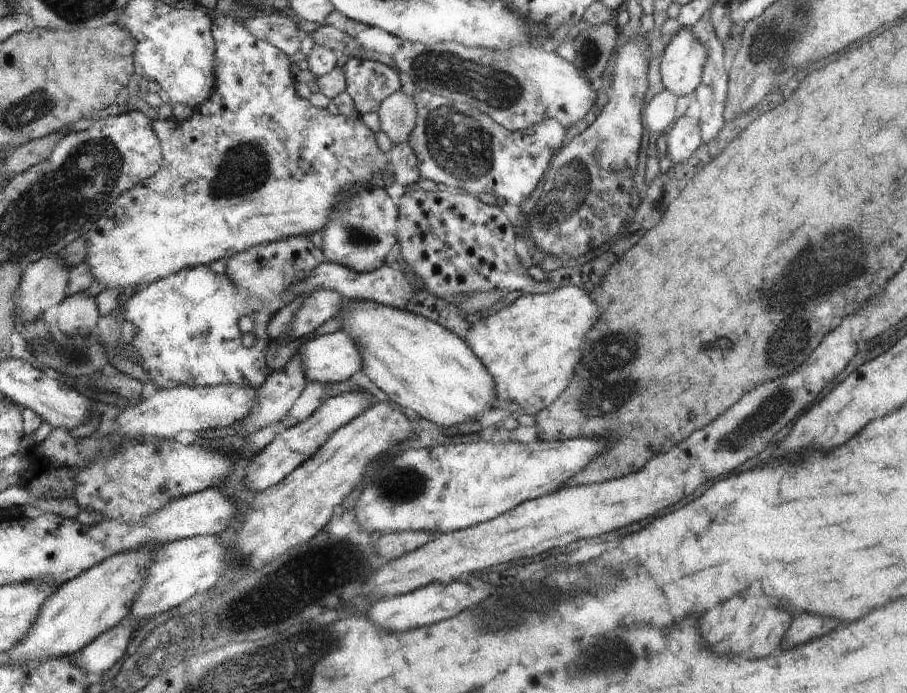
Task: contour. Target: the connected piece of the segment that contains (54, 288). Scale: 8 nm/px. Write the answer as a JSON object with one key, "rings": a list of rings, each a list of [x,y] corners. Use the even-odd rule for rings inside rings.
{"rings":[[[62,256],[46,257],[27,263],[19,288],[16,289],[12,298],[13,305],[24,321],[31,323],[37,321],[54,304],[61,305],[68,298],[72,270]]]}

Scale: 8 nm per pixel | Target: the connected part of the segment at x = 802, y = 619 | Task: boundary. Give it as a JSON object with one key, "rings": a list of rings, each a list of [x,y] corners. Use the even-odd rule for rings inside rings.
{"rings":[[[802,614],[794,618],[794,626],[791,625],[786,631],[786,640],[782,640],[782,648],[790,650],[798,644],[806,644],[810,640],[814,640],[832,632],[836,628],[836,620],[832,618],[820,618],[820,616],[810,616],[810,614]]]}

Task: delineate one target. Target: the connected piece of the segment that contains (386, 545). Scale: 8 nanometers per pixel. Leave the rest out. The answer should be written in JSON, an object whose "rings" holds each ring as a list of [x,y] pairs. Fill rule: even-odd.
{"rings":[[[427,530],[386,533],[378,539],[378,554],[387,561],[393,561],[423,547],[434,540],[438,532]]]}

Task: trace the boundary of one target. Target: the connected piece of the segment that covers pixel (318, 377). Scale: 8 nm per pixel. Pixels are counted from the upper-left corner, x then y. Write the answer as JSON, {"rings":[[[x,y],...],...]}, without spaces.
{"rings":[[[338,330],[331,334],[310,338],[297,354],[300,354],[303,360],[307,380],[323,385],[336,384],[337,387],[345,387],[350,376],[356,372],[362,372],[365,367],[357,341],[346,331]]]}

